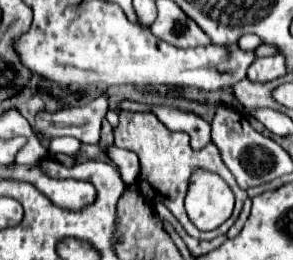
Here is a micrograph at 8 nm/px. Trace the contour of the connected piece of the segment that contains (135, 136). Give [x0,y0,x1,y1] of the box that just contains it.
[115,109,247,239]

